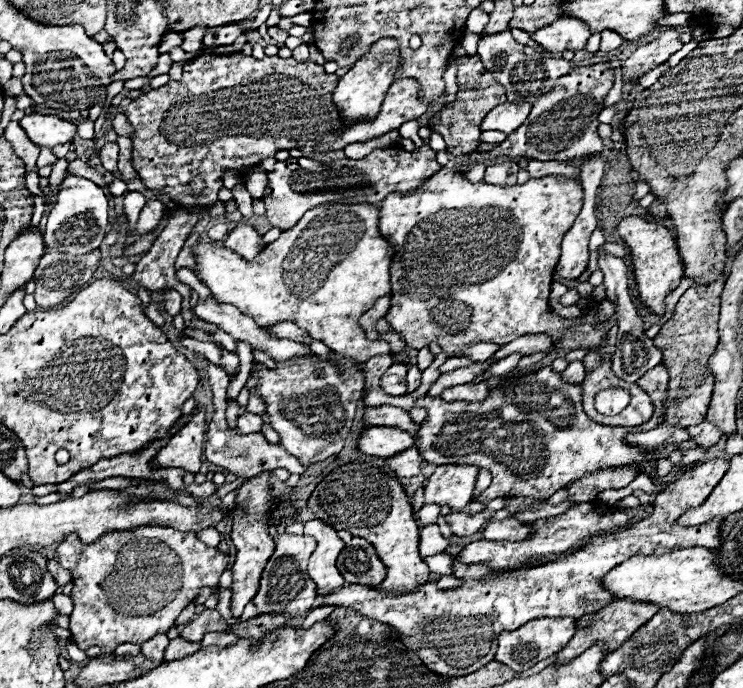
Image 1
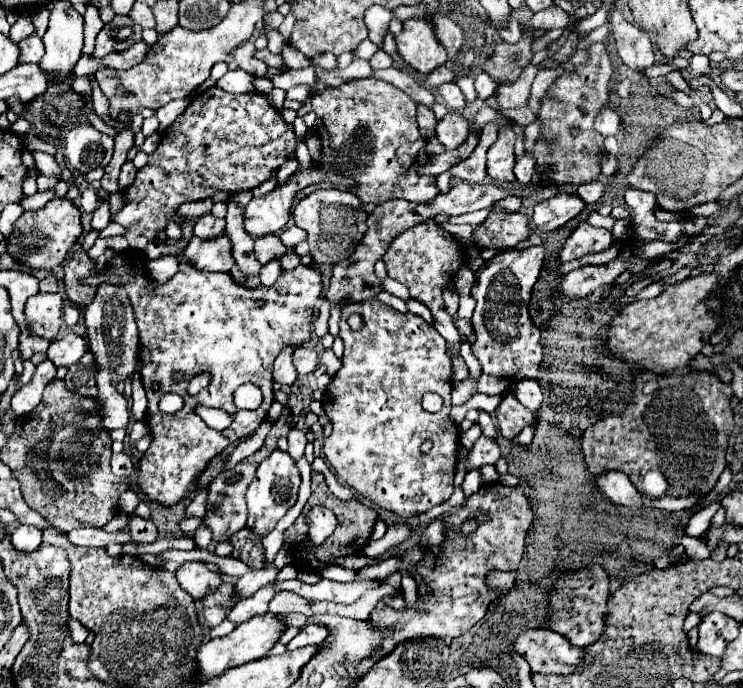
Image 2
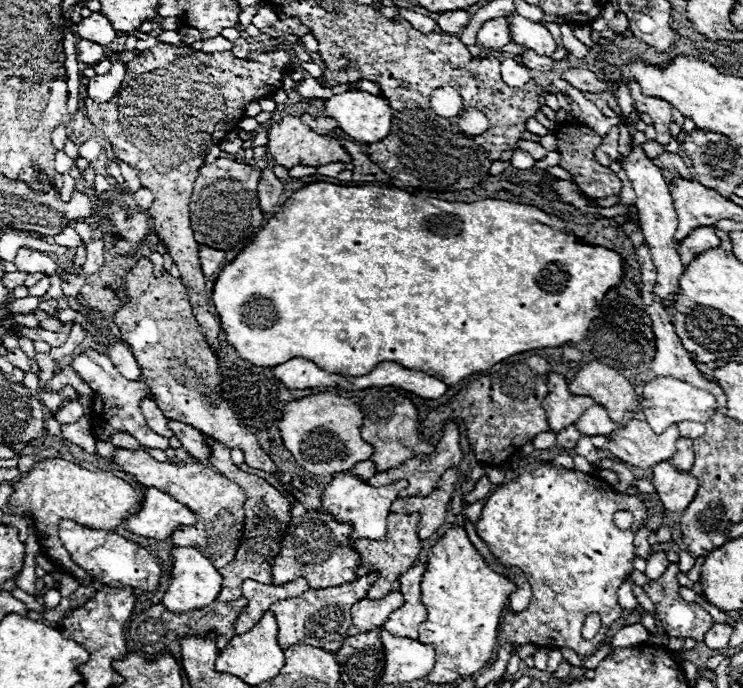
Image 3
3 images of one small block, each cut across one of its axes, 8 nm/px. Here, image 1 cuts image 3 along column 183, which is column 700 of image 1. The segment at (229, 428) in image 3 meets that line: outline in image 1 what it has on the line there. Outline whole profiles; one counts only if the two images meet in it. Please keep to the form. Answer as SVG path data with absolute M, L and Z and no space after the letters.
M726 272L710 284L692 284L676 304L672 318L662 326L654 338L656 346L664 350L664 366L670 370L666 422L678 422L678 426L694 426L706 418L712 396L712 374L708 370L708 358L718 344L718 312L720 294L726 282Z

